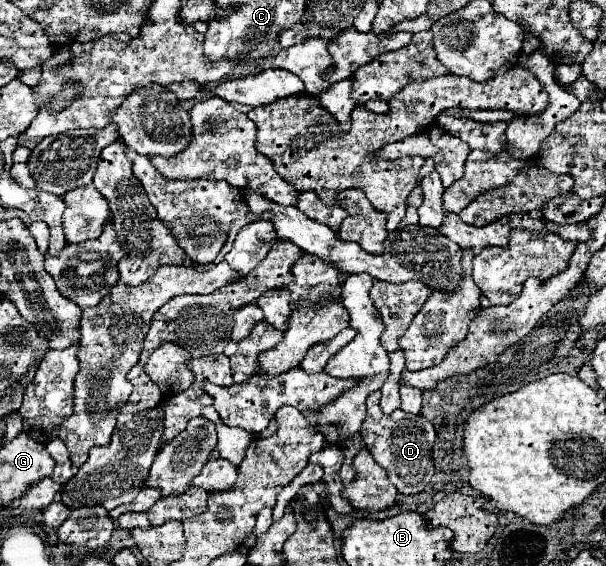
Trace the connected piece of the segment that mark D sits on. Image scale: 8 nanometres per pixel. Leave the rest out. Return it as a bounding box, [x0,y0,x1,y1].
[362,392,436,494]

